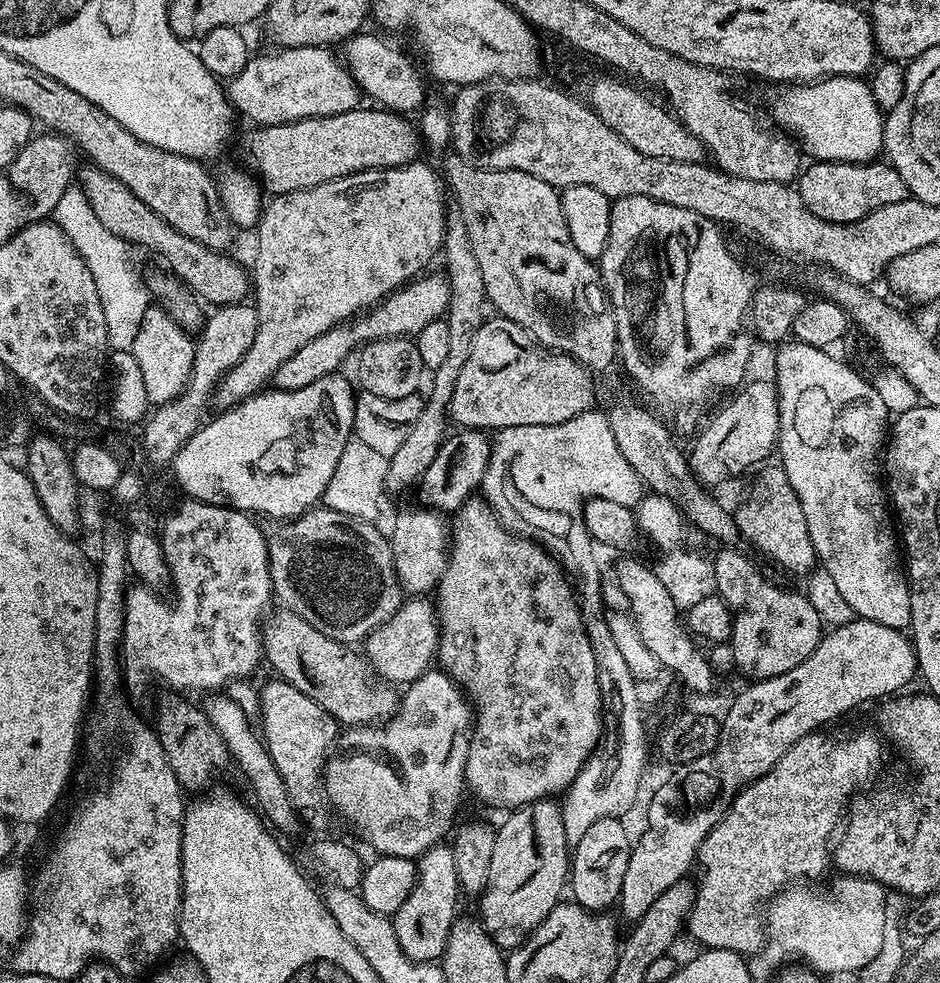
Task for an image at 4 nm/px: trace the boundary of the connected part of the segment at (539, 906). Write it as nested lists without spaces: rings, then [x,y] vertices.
[[[555,799],[539,800],[524,808],[517,808],[504,825],[495,829],[494,856],[491,859],[489,881],[486,882],[483,895],[479,897],[482,925],[502,950],[515,950],[532,935],[533,930],[544,921],[546,914],[561,903],[564,883],[568,880],[568,850],[570,843],[563,826],[561,805]]]

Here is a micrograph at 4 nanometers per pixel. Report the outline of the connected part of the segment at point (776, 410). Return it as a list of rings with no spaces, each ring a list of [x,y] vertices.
[[[771,379],[745,383],[720,410],[699,429],[692,452],[690,448],[692,473],[705,486],[720,484],[727,476],[740,476],[747,468],[763,465],[767,461],[764,459],[777,451],[780,439],[780,395]]]

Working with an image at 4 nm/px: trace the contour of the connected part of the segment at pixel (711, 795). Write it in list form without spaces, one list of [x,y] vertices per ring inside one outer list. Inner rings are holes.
[[[852,618],[849,624],[844,624],[841,628],[836,628],[832,633],[821,635],[820,644],[814,650],[814,654],[810,654],[810,658],[806,658],[806,662],[798,662],[798,666],[794,666],[794,670],[790,670],[786,674],[778,674],[769,680],[757,680],[749,683],[749,688],[744,688],[732,700],[732,705],[728,708],[728,713],[722,716],[722,723],[720,725],[720,741],[714,751],[712,751],[706,758],[698,758],[694,762],[690,762],[683,770],[676,770],[672,773],[672,778],[666,786],[659,789],[658,794],[655,795],[650,805],[650,816],[647,823],[646,834],[638,841],[638,846],[631,848],[627,853],[628,861],[626,862],[626,874],[622,878],[622,886],[618,893],[618,909],[630,922],[637,922],[648,910],[650,906],[654,906],[654,902],[658,902],[658,898],[662,898],[662,894],[666,894],[666,890],[670,890],[670,886],[674,886],[679,880],[685,879],[689,874],[688,871],[693,871],[694,865],[697,863],[700,847],[702,842],[712,833],[714,828],[718,826],[719,822],[731,806],[732,801],[736,799],[736,795],[742,791],[748,784],[753,784],[758,778],[762,778],[770,769],[772,769],[777,762],[782,758],[782,754],[786,754],[786,750],[790,750],[790,746],[797,744],[802,738],[806,738],[812,732],[821,731],[831,720],[836,720],[839,716],[844,716],[847,712],[852,711],[858,707],[859,704],[864,704],[867,700],[880,700],[891,697],[893,694],[900,694],[905,691],[904,688],[913,679],[917,679],[918,669],[916,666],[916,651],[912,648],[912,641],[899,628],[891,628],[890,626],[882,626],[882,622],[870,622],[869,620],[861,620],[859,618]]]

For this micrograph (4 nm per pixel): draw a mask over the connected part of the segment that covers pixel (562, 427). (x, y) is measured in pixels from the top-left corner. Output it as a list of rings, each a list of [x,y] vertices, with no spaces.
[[[589,410],[575,416],[570,422],[558,422],[554,426],[518,426],[502,428],[495,433],[492,453],[496,456],[496,472],[500,472],[500,484],[508,488],[508,496],[516,500],[516,508],[532,520],[532,524],[540,524],[540,528],[548,528],[548,536],[560,528],[560,512],[564,512],[564,528],[568,524],[576,524],[576,520],[584,517],[585,503],[601,496],[639,496],[646,495],[646,486],[634,474],[630,462],[622,458],[622,450],[618,450],[618,442],[614,442],[614,430],[610,430],[610,422],[603,411]]]

